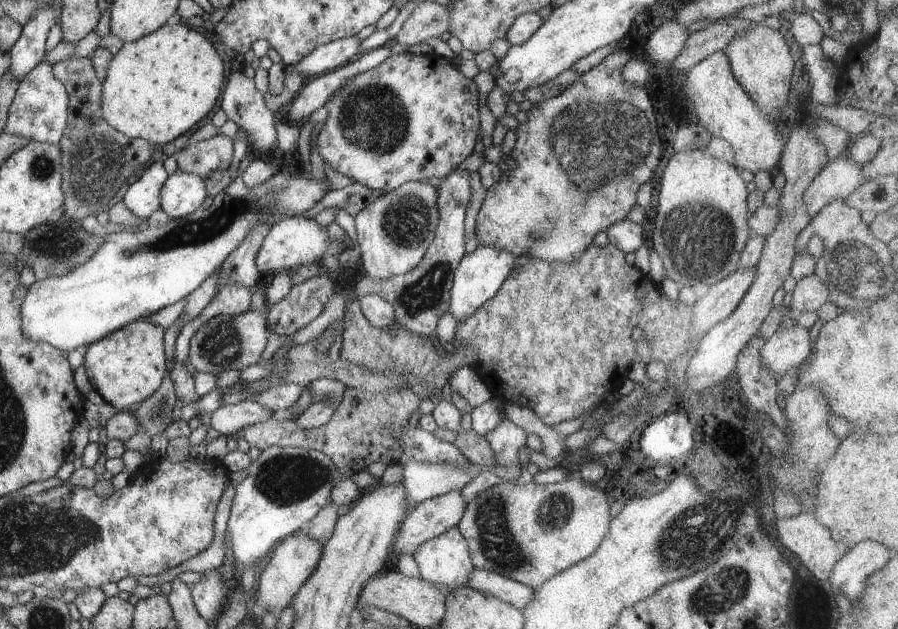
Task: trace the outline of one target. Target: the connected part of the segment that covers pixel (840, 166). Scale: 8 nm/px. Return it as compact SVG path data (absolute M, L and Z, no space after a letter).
M846 154L829 159L824 170L805 192L804 203L810 218L829 202L837 198L845 199L862 182L866 182L861 175L861 166Z

